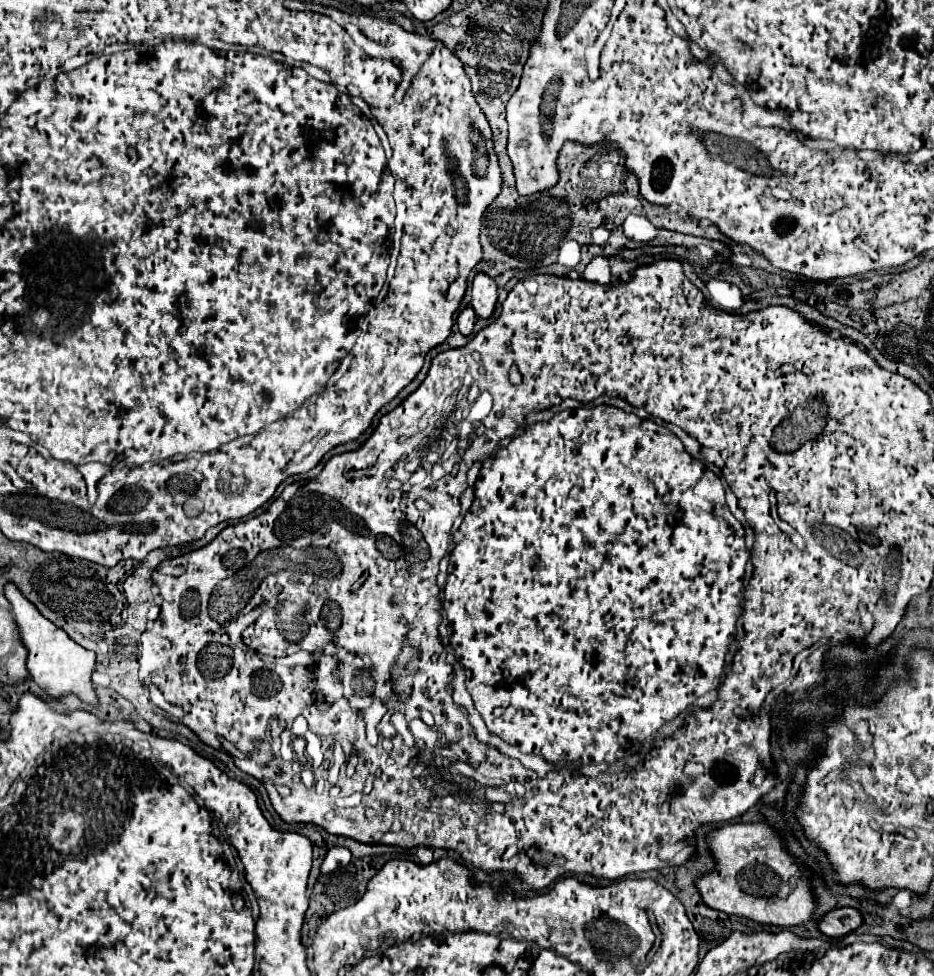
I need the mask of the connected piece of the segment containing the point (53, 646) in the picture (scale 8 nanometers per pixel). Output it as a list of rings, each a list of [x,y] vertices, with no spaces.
[[[6,583],[4,595],[12,605],[12,615],[14,615],[16,627],[20,631],[20,639],[22,639],[26,651],[28,651],[26,667],[28,667],[30,677],[50,697],[62,697],[64,693],[76,693],[82,701],[96,703],[96,693],[94,693],[94,685],[92,685],[92,679],[90,679],[90,675],[94,671],[94,659],[96,659],[94,651],[84,649],[76,641],[72,641],[52,621],[46,621],[46,617],[42,617],[38,613],[38,607],[32,605],[14,583]]]

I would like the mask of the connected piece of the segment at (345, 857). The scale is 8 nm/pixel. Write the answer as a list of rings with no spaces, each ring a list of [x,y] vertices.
[[[332,847],[328,853],[326,853],[326,857],[324,857],[324,861],[322,861],[322,875],[326,875],[326,873],[332,873],[332,871],[336,871],[338,867],[346,867],[348,863],[350,863],[350,859],[352,859],[352,855],[350,855],[350,851],[346,849],[346,847]]]

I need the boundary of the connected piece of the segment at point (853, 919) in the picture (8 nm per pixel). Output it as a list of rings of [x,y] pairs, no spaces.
[[[842,907],[830,911],[822,921],[820,921],[820,931],[826,933],[828,937],[842,937],[854,929],[858,929],[864,923],[862,913],[854,907]]]

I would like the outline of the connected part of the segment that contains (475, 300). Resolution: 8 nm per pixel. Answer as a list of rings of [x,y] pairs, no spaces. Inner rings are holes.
[[[476,273],[472,281],[472,301],[470,301],[476,315],[488,319],[496,307],[496,301],[498,301],[498,291],[494,279],[486,277],[484,273]]]

